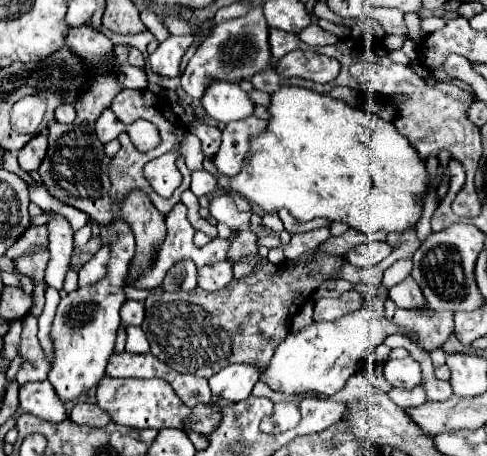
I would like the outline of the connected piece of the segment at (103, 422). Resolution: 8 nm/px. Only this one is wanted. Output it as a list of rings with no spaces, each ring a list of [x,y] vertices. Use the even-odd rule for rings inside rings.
[[[77,403],[69,417],[79,425],[89,425],[89,427],[107,427],[111,423],[109,413],[97,407],[97,403]]]

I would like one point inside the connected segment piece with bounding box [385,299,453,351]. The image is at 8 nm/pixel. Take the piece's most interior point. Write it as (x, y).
(433, 327)

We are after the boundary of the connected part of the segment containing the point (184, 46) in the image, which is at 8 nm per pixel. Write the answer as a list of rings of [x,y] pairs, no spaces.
[[[169,35],[149,57],[149,65],[153,73],[167,75],[167,77],[177,77],[179,75],[179,63],[183,53],[189,49],[193,43],[193,35],[183,35],[175,37]]]

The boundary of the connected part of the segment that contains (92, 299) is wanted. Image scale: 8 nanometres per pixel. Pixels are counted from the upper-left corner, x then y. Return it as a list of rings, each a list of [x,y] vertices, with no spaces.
[[[113,221],[113,229],[119,233],[119,241],[111,249],[107,277],[61,297],[51,323],[49,335],[53,339],[53,361],[47,379],[63,403],[75,401],[95,387],[105,375],[107,361],[115,351],[115,331],[121,323],[119,307],[127,299],[123,293],[123,275],[127,275],[127,263],[131,261],[131,255],[135,255],[135,237],[125,221]]]

